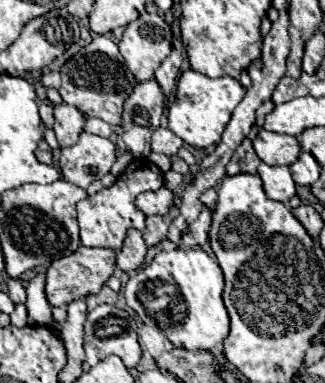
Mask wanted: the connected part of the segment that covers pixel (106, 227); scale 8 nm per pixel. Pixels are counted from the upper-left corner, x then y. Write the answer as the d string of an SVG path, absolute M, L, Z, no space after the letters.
M134 160L120 176L118 180L106 188L100 190L94 196L88 196L78 204L78 224L80 224L80 240L84 246L92 248L110 248L114 252L120 252L122 242L130 228L144 230L146 228L146 214L134 204L136 196L148 190L160 190L164 186L164 174L156 164L150 160Z

